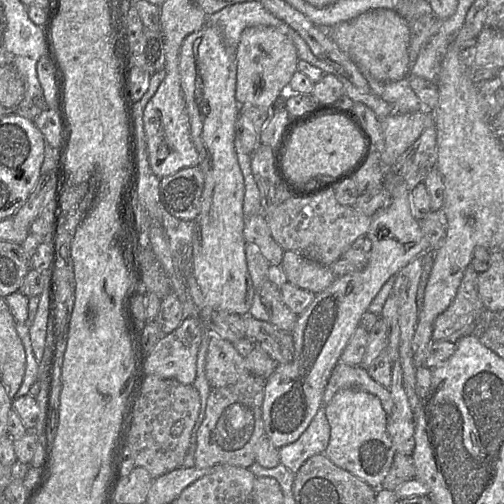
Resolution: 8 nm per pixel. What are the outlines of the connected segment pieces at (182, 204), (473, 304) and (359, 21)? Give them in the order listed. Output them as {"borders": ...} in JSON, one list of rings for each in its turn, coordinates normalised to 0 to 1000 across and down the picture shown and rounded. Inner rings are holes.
{"borders":[[[[395,329],[373,331],[319,353],[317,391],[327,415],[363,438],[385,438],[397,425],[405,345]]],[[[933,522],[923,536],[899,597],[861,637],[857,675],[905,681],[913,671],[937,665],[950,639],[950,627],[956,623],[960,613],[962,609],[948,579],[948,542]]],[[[748,16],[679,44],[651,60],[651,69],[718,143],[756,163],[784,163],[810,151],[815,123],[810,107],[813,58],[784,20]]]]}

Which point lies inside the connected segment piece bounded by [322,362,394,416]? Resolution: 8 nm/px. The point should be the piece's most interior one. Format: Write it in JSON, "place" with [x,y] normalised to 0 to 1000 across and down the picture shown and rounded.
{"place":[681,746]}

